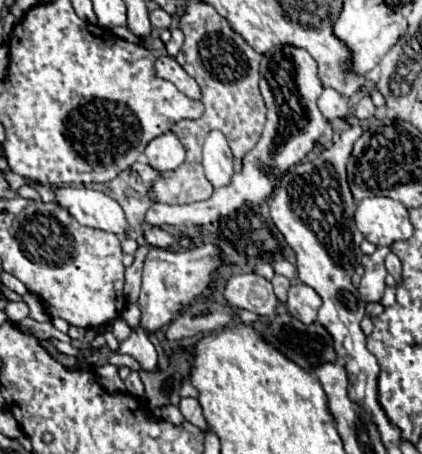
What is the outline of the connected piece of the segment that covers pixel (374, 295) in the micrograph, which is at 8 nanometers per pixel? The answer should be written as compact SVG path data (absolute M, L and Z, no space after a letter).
M377 247L372 256L362 258L362 266L366 272L360 282L360 294L366 302L380 302L380 298L384 296L384 288L386 288L384 280L388 274L384 259L390 251L390 247Z

